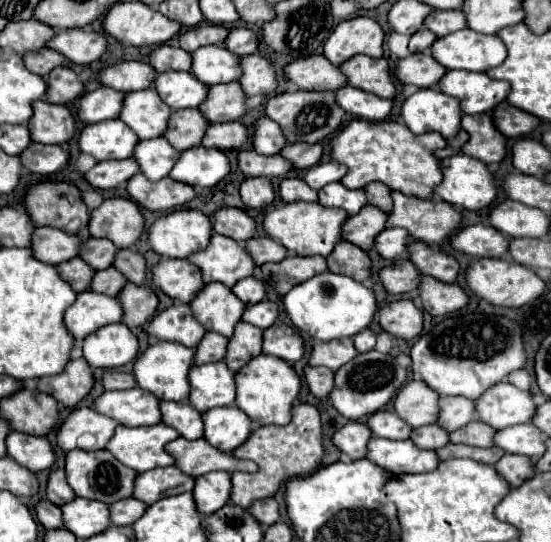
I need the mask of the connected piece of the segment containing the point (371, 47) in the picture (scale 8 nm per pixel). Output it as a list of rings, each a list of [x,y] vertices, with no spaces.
[[[352,18],[340,22],[324,42],[324,56],[336,66],[356,54],[382,58],[384,32],[372,18]]]

